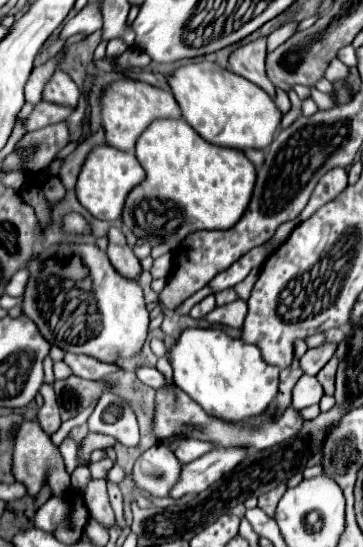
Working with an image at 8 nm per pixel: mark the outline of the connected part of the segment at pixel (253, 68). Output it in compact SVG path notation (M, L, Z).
M266 36L236 48L228 58L228 70L258 84L274 98L274 84L266 78L264 58L266 58Z

